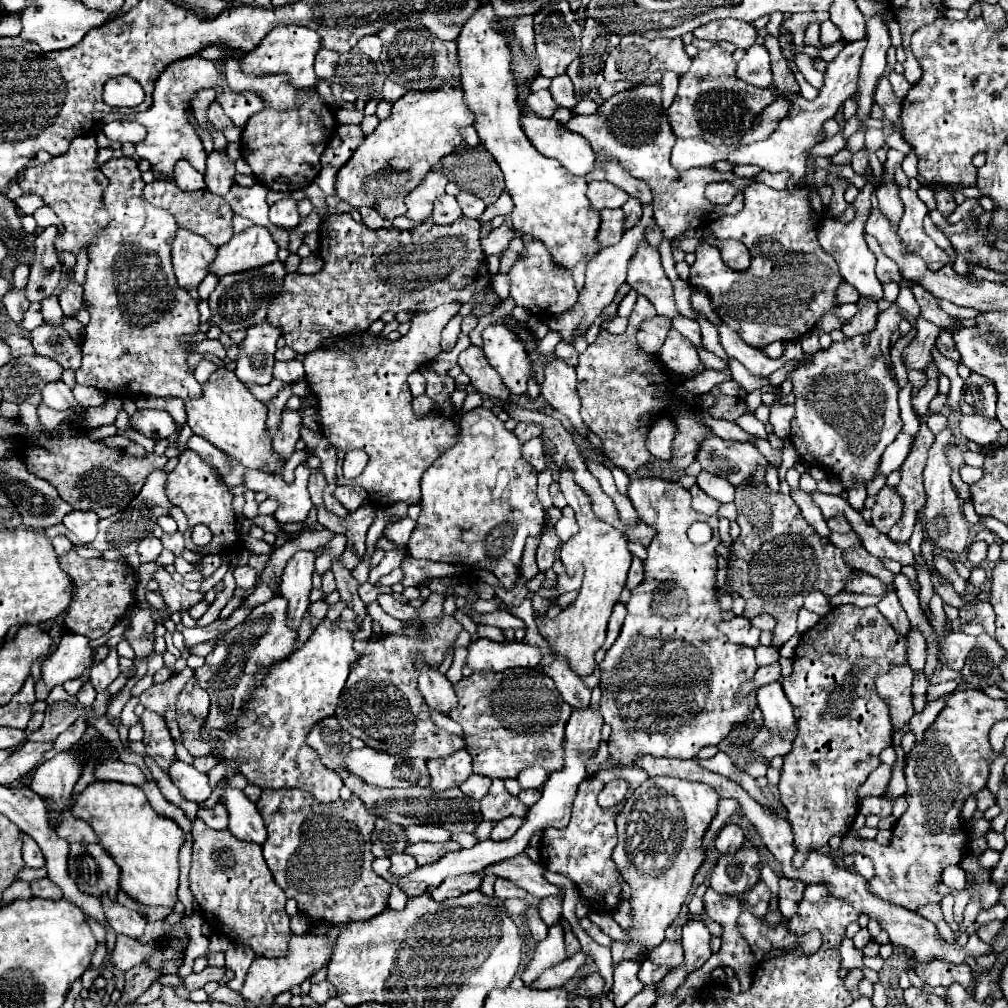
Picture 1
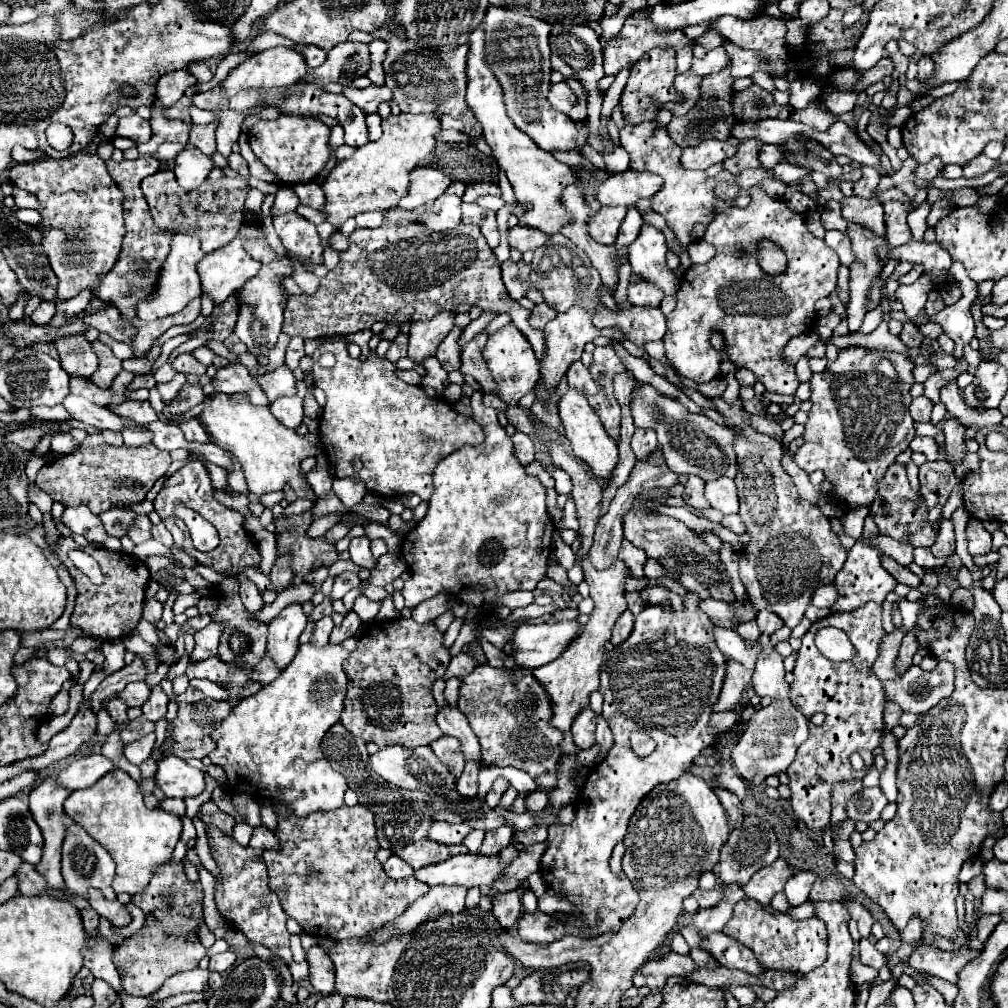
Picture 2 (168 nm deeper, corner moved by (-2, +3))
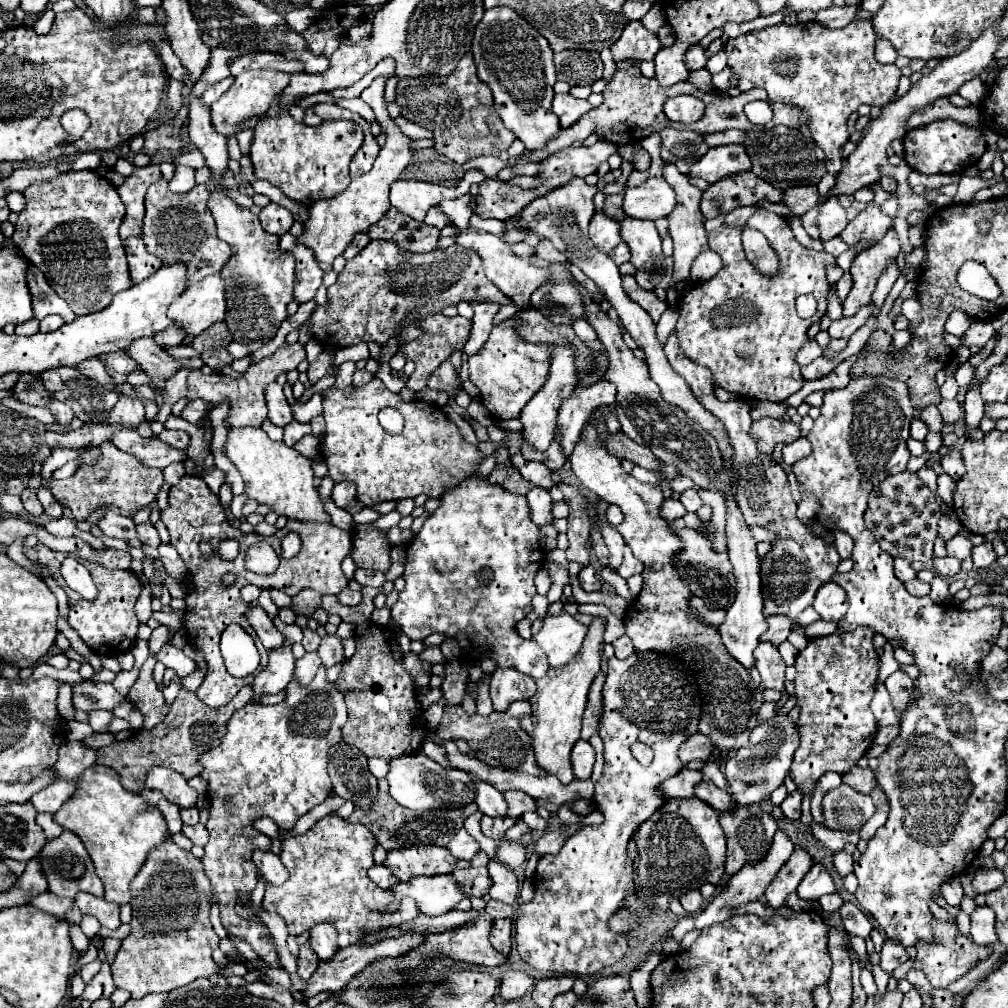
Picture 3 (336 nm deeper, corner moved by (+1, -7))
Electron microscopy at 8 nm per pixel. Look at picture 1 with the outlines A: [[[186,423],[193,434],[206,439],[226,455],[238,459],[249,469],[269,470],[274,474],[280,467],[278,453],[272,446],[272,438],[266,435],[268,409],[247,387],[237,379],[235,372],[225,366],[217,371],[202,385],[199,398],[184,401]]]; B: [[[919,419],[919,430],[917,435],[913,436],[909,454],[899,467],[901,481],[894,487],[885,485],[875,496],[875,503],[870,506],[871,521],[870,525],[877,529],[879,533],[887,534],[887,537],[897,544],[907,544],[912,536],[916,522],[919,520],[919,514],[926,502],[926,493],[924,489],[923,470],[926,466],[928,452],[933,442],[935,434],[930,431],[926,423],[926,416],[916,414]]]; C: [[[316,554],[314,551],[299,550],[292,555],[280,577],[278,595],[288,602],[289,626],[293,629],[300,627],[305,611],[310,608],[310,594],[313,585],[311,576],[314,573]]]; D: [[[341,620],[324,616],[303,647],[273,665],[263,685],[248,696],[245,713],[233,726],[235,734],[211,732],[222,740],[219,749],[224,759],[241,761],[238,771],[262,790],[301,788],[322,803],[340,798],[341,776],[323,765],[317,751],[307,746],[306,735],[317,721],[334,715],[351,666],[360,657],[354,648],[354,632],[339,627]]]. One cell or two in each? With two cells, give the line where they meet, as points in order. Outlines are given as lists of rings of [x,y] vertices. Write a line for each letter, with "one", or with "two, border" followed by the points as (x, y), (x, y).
A: one
B: two, border (892, 487), (902, 500), (902, 511), (899, 520), (885, 533)
C: one
D: one

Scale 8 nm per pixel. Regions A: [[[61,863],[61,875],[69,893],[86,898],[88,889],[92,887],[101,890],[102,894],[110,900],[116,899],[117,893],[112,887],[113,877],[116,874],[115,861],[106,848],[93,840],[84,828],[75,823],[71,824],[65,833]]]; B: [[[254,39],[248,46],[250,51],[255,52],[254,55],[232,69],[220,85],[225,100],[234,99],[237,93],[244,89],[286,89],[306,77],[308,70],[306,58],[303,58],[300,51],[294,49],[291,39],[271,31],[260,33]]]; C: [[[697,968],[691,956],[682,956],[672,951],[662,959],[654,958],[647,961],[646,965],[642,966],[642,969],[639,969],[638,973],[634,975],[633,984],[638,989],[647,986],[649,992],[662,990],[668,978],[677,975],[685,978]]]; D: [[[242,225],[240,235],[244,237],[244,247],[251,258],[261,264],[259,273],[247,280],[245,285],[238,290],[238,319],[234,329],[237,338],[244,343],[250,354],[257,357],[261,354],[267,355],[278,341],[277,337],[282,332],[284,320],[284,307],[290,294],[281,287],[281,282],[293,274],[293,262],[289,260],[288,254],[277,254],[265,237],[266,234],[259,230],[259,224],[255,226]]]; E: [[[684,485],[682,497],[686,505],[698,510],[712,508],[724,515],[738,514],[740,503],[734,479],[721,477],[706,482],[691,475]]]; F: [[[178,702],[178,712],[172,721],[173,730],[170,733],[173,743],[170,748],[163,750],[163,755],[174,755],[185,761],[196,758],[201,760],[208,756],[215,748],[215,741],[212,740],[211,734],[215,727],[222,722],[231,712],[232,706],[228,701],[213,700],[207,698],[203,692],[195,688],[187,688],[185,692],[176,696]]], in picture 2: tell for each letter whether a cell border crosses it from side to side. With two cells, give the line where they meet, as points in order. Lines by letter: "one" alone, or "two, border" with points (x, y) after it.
A: one
B: two, border (293, 47), (275, 45), (255, 52)
C: one
D: one
E: two, border (706, 482), (704, 485), (704, 497), (710, 507)
F: one

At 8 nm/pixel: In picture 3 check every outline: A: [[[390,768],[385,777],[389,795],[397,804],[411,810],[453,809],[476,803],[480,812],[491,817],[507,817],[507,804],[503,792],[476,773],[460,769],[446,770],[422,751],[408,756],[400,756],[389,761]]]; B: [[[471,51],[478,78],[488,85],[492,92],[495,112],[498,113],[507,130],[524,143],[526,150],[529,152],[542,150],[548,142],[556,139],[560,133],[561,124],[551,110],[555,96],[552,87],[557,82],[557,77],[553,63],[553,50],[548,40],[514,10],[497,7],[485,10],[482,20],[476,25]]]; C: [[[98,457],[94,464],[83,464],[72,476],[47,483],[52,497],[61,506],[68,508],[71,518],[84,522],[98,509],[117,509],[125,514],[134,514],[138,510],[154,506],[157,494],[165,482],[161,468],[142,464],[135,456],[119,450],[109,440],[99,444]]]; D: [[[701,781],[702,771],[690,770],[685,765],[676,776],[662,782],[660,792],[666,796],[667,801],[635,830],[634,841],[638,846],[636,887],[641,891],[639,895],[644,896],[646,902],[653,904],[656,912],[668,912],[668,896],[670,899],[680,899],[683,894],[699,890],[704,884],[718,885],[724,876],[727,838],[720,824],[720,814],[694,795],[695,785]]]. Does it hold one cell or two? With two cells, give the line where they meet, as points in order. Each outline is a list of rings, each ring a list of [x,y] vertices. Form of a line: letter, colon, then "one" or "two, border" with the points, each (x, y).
A: two, border (466, 771), (465, 773), (474, 788), (475, 802)
B: one
C: one
D: two, border (694, 795), (689, 797), (670, 797), (667, 800)

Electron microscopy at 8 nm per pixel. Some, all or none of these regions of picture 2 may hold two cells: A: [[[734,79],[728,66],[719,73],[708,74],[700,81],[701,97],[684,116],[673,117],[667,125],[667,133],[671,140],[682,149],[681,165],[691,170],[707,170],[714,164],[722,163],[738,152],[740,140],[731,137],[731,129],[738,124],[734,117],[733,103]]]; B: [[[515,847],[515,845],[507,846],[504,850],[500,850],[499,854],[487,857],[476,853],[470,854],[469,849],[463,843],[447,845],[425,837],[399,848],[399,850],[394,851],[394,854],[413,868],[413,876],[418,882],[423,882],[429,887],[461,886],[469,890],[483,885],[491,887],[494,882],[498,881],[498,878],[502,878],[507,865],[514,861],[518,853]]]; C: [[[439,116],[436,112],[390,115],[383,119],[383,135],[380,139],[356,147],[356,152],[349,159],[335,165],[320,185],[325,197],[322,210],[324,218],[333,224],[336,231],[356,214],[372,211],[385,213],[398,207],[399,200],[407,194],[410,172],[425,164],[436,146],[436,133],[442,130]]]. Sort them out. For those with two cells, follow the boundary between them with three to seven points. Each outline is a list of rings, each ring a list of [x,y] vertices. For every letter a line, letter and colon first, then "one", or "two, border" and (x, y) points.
A: two, border (730, 137), (723, 140), (710, 138), (702, 140), (694, 146), (687, 146), (682, 149)
B: two, border (468, 853), (456, 854), (442, 861), (423, 865), (414, 871)
C: one

